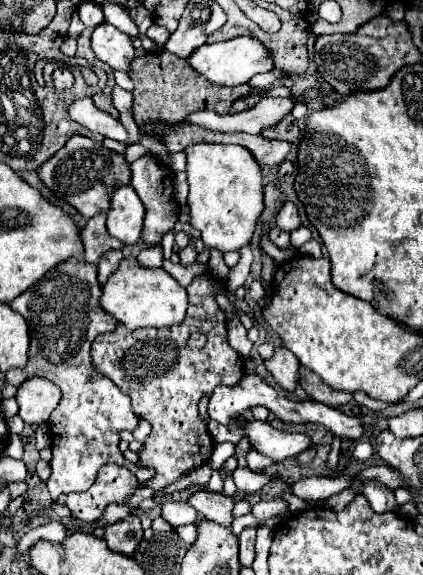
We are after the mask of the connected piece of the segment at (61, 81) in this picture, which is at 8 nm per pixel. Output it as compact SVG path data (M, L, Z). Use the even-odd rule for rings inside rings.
M66 68L54 70L52 78L54 78L54 88L56 88L58 94L62 94L64 90L72 90L72 88L74 88L74 76L72 76L72 72L66 70Z

